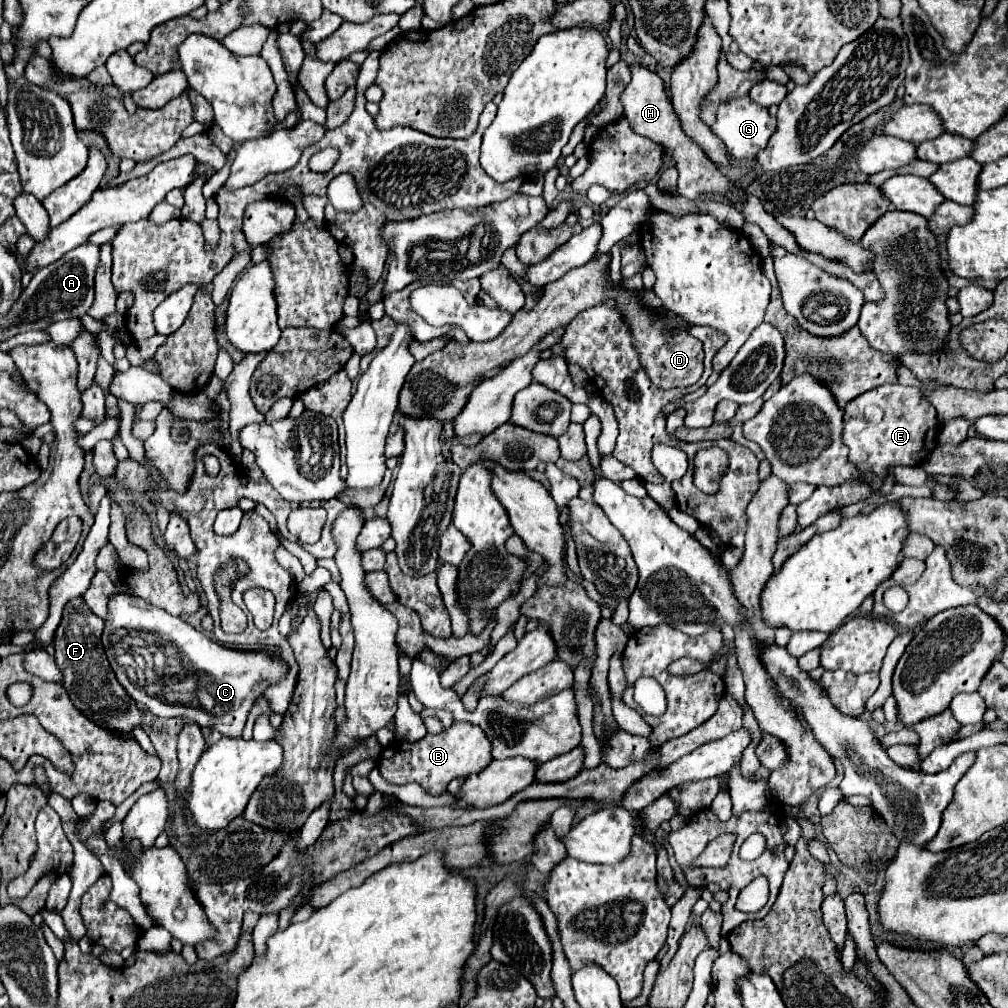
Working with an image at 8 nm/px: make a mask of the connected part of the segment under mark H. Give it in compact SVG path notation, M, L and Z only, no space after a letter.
M641 64L631 66L631 74L633 74L633 78L631 78L629 86L625 88L625 92L621 94L621 102L625 106L623 116L629 120L629 124L635 132L639 132L641 136L647 136L655 142L661 142L665 152L675 158L677 170L679 170L679 180L677 180L679 194L685 198L691 198L691 200L699 198L699 200L717 200L717 202L731 204L725 194L733 188L733 183L717 170L717 166L703 154L703 150L695 142L691 142L683 134L679 120L673 112L673 106L665 94L663 80L655 72L643 68Z

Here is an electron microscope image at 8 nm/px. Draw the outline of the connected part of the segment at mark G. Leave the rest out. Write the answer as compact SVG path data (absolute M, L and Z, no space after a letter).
M739 96L719 104L715 116L717 120L711 126L711 132L725 144L727 152L739 160L755 160L755 156L767 146L771 134L775 132L775 118L765 106L759 106L749 96Z

